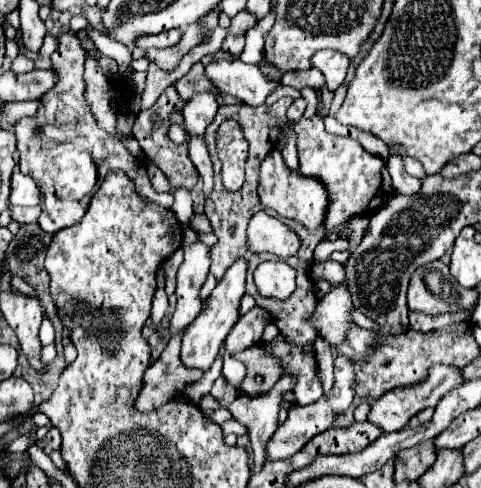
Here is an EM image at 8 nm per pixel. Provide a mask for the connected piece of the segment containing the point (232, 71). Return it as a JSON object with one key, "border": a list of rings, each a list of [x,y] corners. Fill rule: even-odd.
{"border":[[[242,60],[234,62],[212,62],[206,66],[206,76],[218,84],[222,92],[230,92],[250,106],[260,106],[282,82],[270,82],[254,64],[244,64]]]}

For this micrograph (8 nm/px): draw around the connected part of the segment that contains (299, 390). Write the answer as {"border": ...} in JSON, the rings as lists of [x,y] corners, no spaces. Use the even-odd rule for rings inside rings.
{"border":[[[278,334],[270,342],[260,342],[260,348],[280,362],[282,376],[294,376],[294,396],[298,406],[308,406],[322,396],[318,362],[312,344],[294,344]]]}

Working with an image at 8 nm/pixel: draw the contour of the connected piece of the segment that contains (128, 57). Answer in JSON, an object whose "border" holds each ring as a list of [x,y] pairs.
{"border":[[[89,25],[86,28],[86,32],[92,32],[88,36],[92,36],[92,41],[104,55],[108,55],[118,63],[119,70],[121,72],[131,72],[130,66],[133,57],[128,49],[122,45],[107,37],[105,34],[101,34],[101,31]]]}

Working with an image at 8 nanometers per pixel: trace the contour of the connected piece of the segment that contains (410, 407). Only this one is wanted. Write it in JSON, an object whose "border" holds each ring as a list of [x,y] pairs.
{"border":[[[436,364],[428,370],[428,376],[420,382],[420,384],[410,384],[410,386],[404,386],[404,388],[394,388],[394,390],[388,390],[382,398],[378,398],[374,404],[372,404],[372,410],[368,414],[368,420],[376,426],[380,426],[384,432],[398,432],[406,426],[406,422],[420,410],[424,408],[434,408],[438,404],[438,400],[448,394],[450,390],[458,388],[464,384],[464,378],[462,378],[462,370],[456,368],[456,366],[444,366],[444,364]]]}

